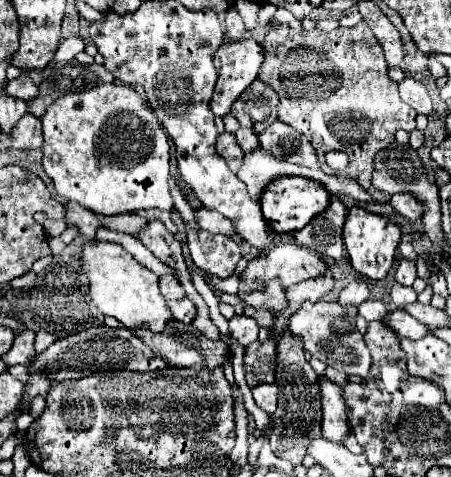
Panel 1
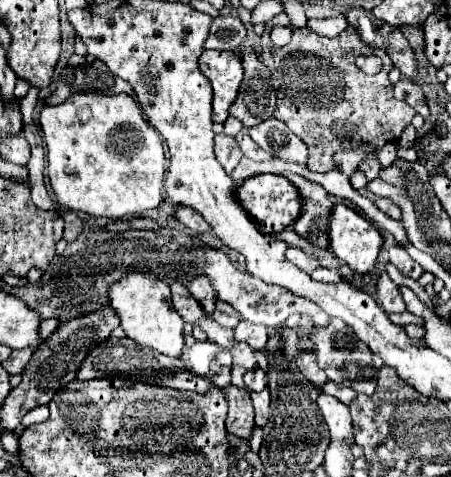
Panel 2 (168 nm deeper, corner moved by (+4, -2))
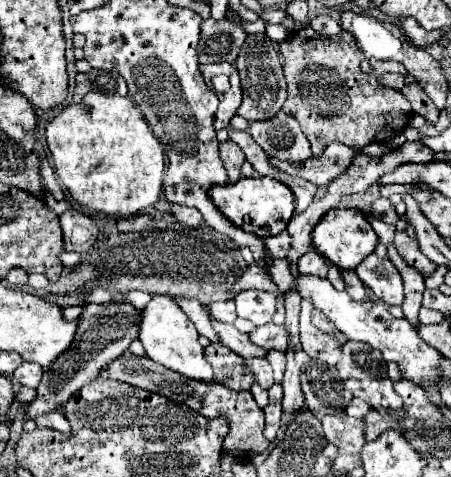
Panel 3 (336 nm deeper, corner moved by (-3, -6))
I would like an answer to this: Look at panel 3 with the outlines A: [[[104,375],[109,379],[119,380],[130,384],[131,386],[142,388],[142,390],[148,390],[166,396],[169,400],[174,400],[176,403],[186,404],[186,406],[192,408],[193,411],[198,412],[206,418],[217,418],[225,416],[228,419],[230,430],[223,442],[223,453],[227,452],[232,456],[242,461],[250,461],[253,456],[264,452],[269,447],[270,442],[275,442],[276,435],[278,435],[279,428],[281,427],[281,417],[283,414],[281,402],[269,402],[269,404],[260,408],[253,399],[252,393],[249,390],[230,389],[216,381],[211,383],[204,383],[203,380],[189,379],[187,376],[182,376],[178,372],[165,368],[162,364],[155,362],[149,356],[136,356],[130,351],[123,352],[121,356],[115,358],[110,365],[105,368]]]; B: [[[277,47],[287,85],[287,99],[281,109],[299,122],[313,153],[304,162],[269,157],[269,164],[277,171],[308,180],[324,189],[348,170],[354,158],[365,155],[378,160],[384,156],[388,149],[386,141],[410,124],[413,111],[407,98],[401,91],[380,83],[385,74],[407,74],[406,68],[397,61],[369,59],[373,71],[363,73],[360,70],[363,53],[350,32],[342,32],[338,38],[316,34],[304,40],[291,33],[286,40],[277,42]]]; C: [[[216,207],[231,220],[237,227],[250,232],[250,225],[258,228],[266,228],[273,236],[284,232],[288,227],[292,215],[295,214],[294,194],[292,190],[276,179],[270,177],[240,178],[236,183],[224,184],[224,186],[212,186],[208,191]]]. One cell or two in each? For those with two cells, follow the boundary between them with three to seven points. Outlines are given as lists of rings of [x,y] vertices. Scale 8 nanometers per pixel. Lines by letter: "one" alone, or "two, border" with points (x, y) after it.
A: two, border (263, 408), (264, 426), (262, 432), (269, 442)
B: two, border (384, 144), (371, 142), (361, 147), (353, 147), (332, 141), (318, 156), (313, 155)
C: one

